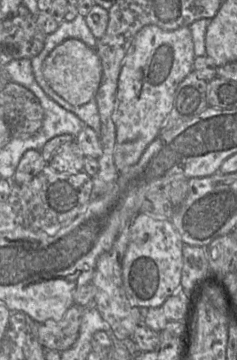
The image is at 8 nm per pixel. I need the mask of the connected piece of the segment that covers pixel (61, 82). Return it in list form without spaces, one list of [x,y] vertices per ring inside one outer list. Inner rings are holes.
[[[66,39],[44,60],[43,76],[66,102],[73,106],[82,106],[95,97],[101,83],[102,66],[97,49],[90,48],[79,39]]]

